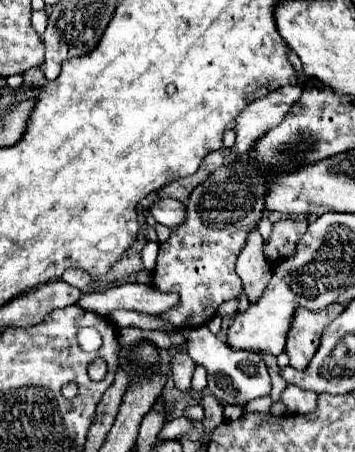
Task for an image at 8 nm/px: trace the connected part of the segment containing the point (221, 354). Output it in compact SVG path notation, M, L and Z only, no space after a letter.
M200 326L200 328L192 328L192 330L184 330L182 332L186 336L186 346L188 346L188 354L192 354L196 364L204 364L208 370L208 390L224 404L246 404L254 398L266 396L272 390L270 384L270 376L268 376L268 368L262 360L260 354L252 354L252 352L242 352L242 350L232 350L226 342L218 340L208 326Z

